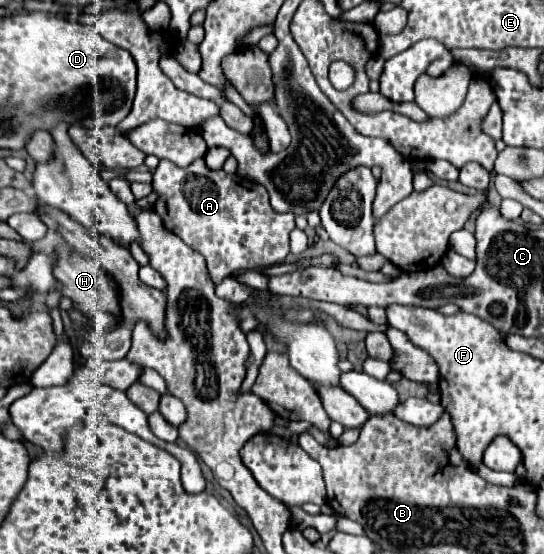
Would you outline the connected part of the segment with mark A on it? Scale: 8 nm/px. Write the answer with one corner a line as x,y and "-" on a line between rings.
162,159
154,171
152,189
158,195
152,209
168,231
204,255
214,285
238,271
280,265
290,251
288,235
296,227
294,213
276,213
270,207
268,191
254,181
210,171
204,159
196,159
184,169

